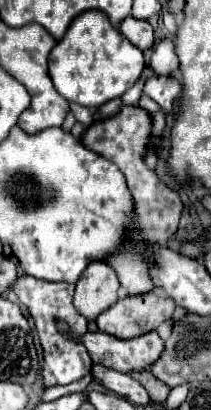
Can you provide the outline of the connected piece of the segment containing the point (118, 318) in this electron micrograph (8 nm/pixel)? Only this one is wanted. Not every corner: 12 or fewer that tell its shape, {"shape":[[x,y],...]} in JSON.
{"shape":[[152,290],[120,298],[96,318],[128,340],[174,316],[172,298]]}

